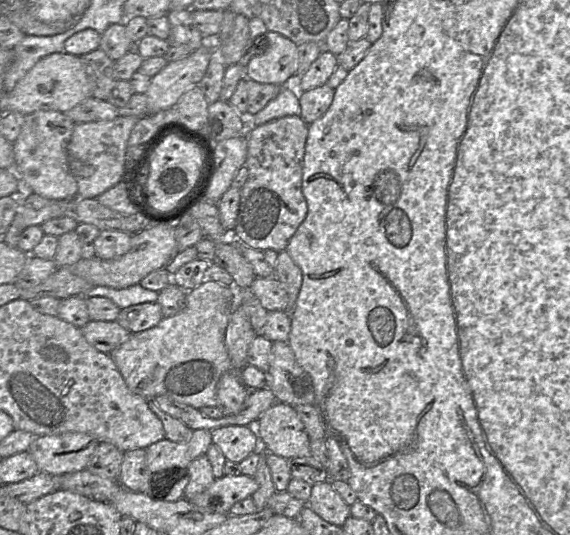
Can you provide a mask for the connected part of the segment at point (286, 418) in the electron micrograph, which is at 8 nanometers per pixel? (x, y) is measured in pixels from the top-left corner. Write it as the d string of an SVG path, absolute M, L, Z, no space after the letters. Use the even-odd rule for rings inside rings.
M276 401L255 425L261 446L285 459L307 457L311 441L296 409Z

